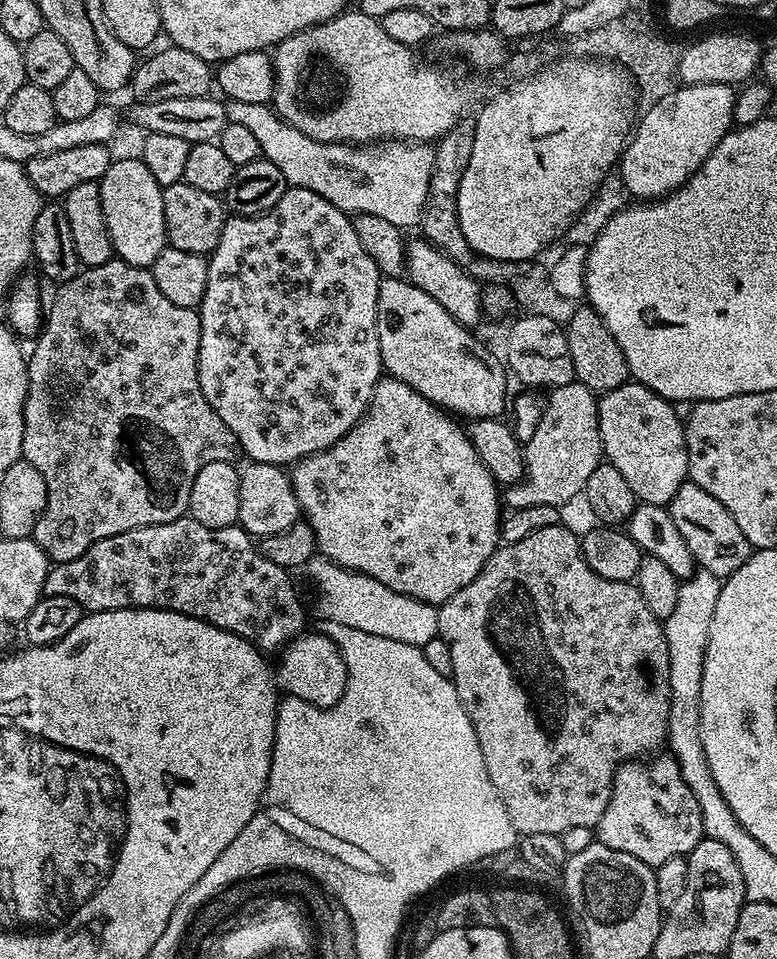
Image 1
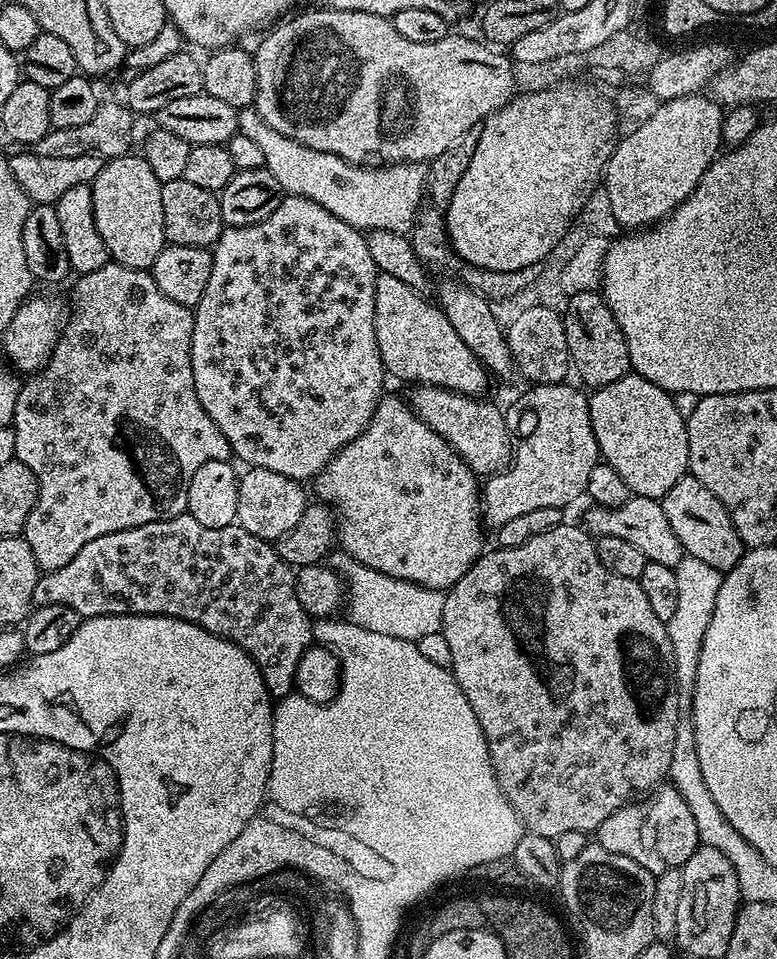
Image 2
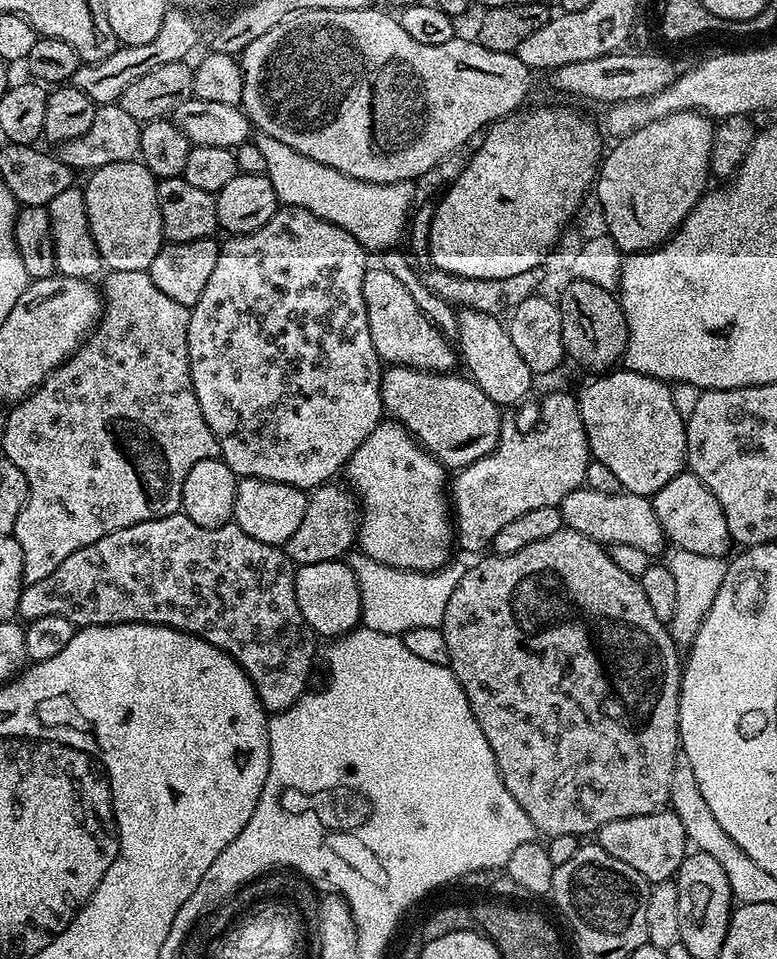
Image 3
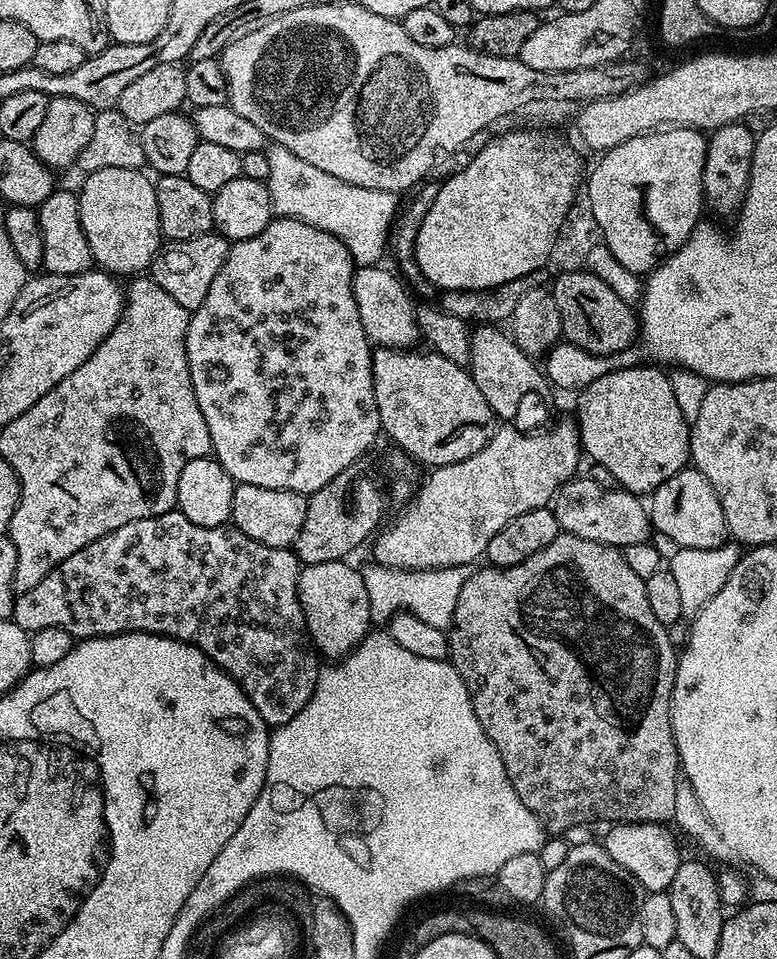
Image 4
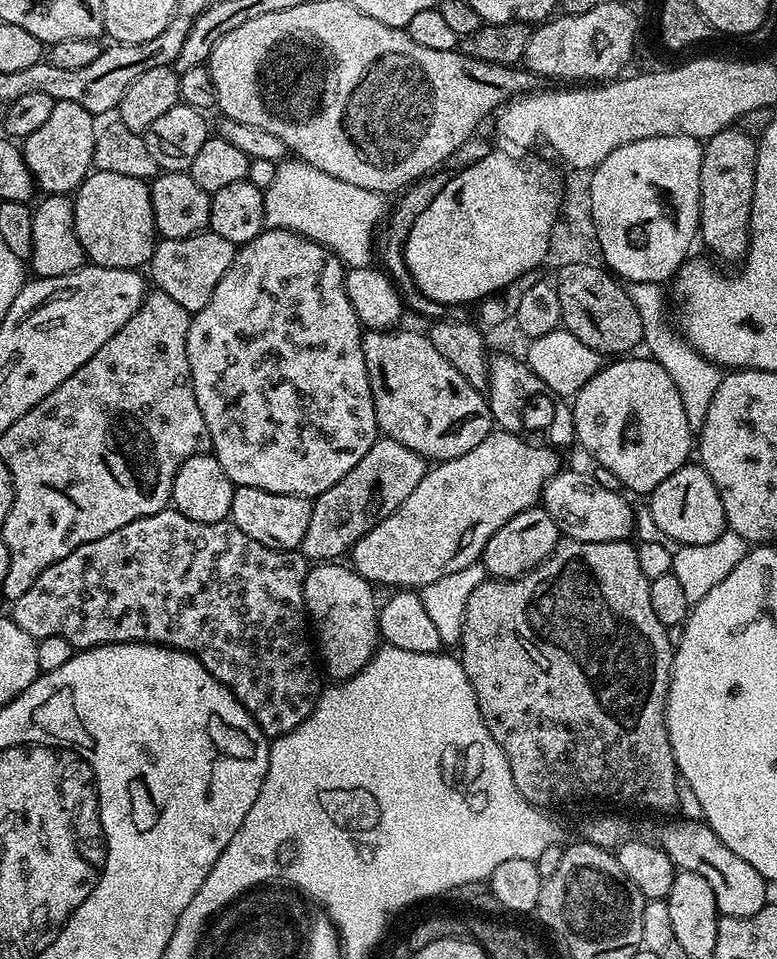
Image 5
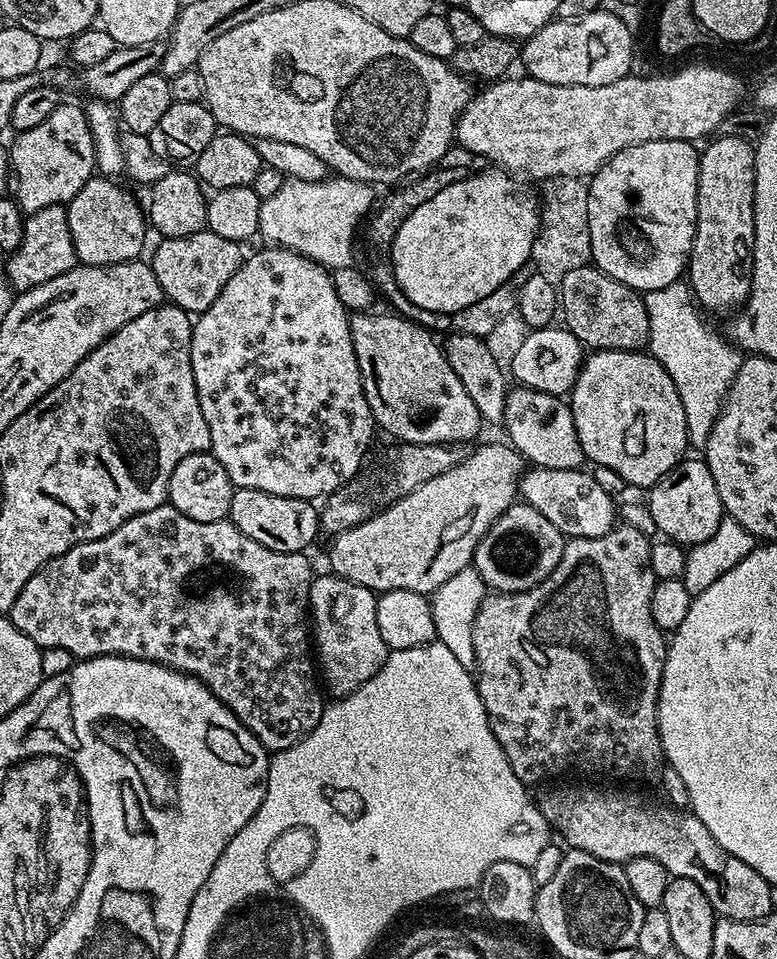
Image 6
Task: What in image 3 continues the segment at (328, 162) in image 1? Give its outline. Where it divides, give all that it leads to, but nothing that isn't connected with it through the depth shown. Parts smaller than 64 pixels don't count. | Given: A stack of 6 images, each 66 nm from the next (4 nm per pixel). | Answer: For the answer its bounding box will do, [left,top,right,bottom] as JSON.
[254,134,413,250]

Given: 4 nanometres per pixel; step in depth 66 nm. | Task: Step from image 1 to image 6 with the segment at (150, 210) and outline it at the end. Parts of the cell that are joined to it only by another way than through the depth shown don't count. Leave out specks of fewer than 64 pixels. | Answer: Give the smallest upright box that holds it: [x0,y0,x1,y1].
[66,175,146,267]

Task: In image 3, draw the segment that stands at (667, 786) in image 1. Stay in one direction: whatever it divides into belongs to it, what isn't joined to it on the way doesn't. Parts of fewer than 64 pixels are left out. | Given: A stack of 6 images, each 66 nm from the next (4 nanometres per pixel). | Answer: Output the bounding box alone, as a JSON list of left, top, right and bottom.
[596,810,690,885]

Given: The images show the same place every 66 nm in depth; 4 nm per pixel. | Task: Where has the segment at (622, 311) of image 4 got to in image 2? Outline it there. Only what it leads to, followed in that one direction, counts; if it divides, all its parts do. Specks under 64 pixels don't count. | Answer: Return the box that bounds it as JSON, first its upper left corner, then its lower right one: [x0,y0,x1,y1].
[562,290,632,390]

